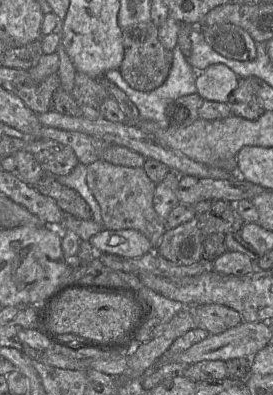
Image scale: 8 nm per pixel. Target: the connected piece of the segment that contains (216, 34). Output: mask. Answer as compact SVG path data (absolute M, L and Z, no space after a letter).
M229 22L199 28L205 41L223 57L237 61L256 58L256 42L245 29Z

